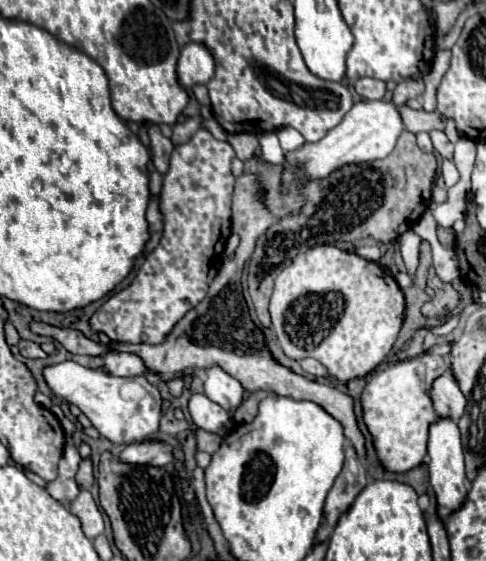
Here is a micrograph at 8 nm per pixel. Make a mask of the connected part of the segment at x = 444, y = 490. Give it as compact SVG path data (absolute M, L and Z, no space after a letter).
M440 418L430 426L430 440L428 440L428 470L430 470L430 486L436 496L436 514L438 518L446 520L454 510L462 506L466 500L466 474L464 474L464 450L460 442L460 430L456 422L448 418Z

